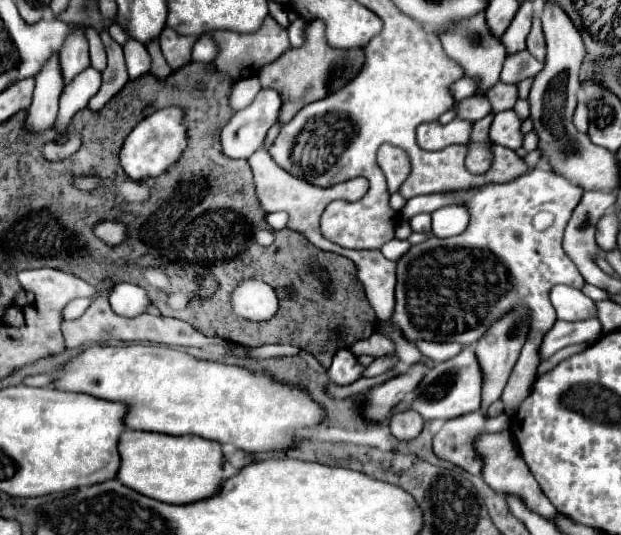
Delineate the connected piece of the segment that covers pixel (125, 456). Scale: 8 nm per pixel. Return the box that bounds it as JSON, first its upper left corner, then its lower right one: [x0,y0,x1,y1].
[117,429,223,505]

